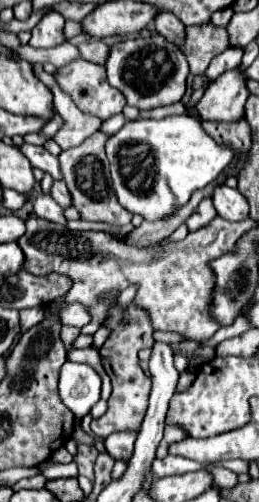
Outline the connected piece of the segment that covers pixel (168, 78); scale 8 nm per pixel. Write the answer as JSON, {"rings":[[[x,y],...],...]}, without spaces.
{"rings":[[[159,33],[139,39],[127,39],[113,45],[105,69],[109,83],[123,93],[127,105],[137,109],[153,109],[159,105],[177,103],[183,99],[187,91],[187,77],[189,77],[187,57],[181,53],[181,49],[177,49],[175,43],[167,41]]]}

